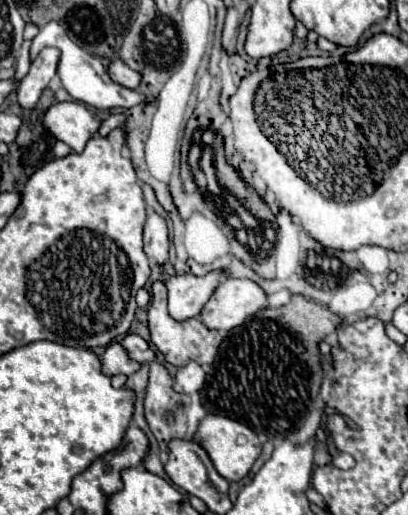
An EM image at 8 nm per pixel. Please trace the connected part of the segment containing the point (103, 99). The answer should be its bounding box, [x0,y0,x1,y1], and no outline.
[31,21,145,109]

